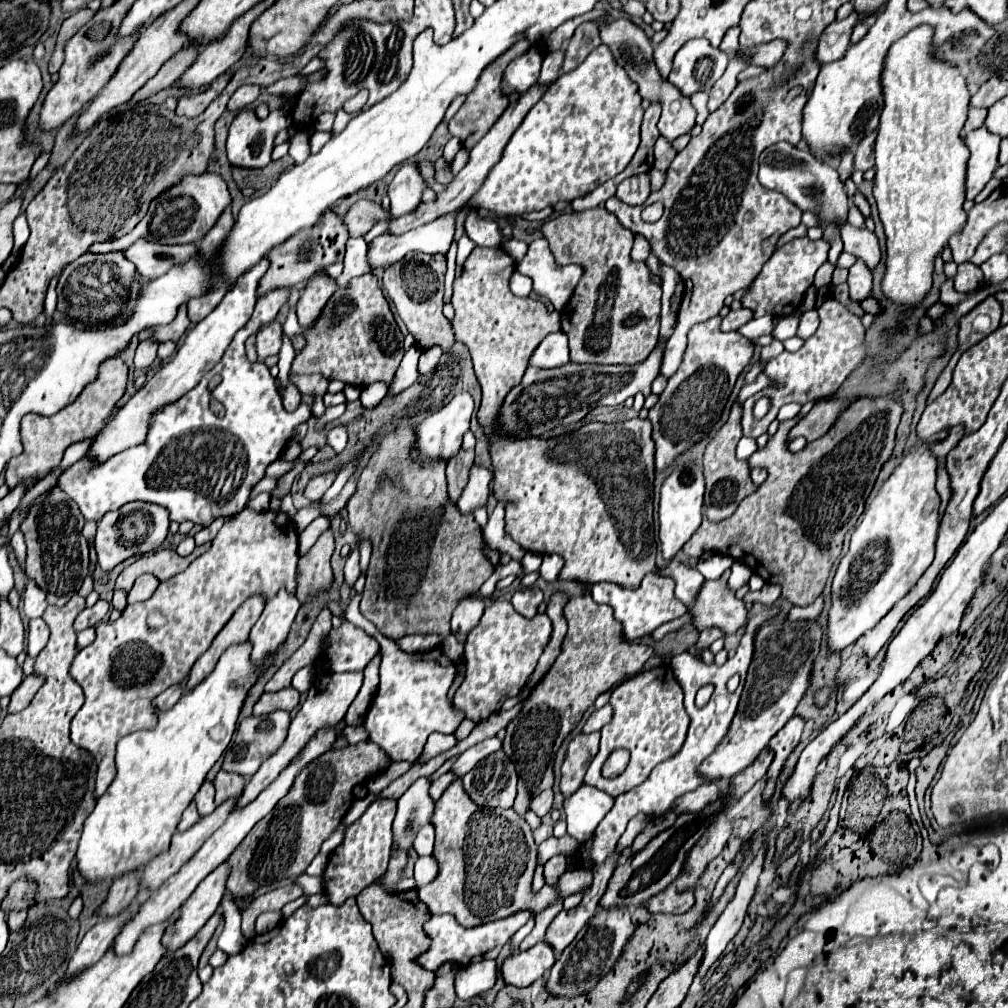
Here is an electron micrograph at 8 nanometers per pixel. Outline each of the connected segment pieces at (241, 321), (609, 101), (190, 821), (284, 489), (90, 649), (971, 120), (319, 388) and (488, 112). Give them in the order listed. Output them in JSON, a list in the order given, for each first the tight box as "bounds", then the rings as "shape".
[{"bounds":[90,258,270,460],"shape":[[[264,258],[260,260],[256,266],[252,266],[250,270],[246,270],[236,282],[234,286],[226,292],[226,296],[222,298],[222,302],[202,320],[198,322],[190,334],[186,336],[184,344],[178,348],[178,352],[174,354],[174,358],[170,362],[166,362],[120,410],[120,414],[110,422],[110,426],[98,434],[96,442],[90,446],[90,456],[94,460],[106,460],[110,458],[112,454],[120,452],[120,450],[126,450],[128,446],[136,446],[140,442],[144,442],[146,438],[146,432],[148,432],[148,420],[150,420],[150,414],[168,404],[168,402],[174,402],[174,398],[180,398],[180,394],[186,394],[188,390],[192,390],[200,380],[202,376],[212,370],[222,354],[226,352],[228,344],[232,342],[234,334],[250,320],[252,312],[254,312],[254,306],[256,306],[256,300],[258,300],[258,284],[264,276],[264,272],[268,270],[268,264],[270,260]]]},{"bounds":[468,44,644,216],"shape":[[[600,44],[578,68],[562,74],[546,90],[542,100],[536,102],[510,138],[500,162],[492,168],[492,174],[488,174],[484,186],[468,202],[478,208],[492,210],[498,216],[522,216],[590,194],[630,164],[640,144],[640,124],[644,114],[640,102],[642,98],[638,94],[638,86],[628,78],[626,70],[616,62],[608,46]]]},{"bounds":[178,802,202,832],"shape":[[[192,802],[192,804],[184,810],[184,814],[182,814],[182,820],[180,820],[178,830],[180,830],[180,832],[184,832],[184,830],[192,828],[200,818],[202,818],[202,816],[200,816],[200,814],[198,814],[198,810],[196,810],[196,802]]]},{"bounds":[272,463,304,500],"shape":[[[304,463],[295,465],[293,469],[280,477],[277,487],[272,492],[272,497],[278,497],[280,500],[290,490],[295,477],[304,469]]]},{"bounds":[70,508,300,796],"shape":[[[244,508],[234,520],[226,520],[226,522],[224,522],[224,526],[220,528],[218,536],[212,540],[212,546],[210,546],[208,552],[204,552],[202,556],[198,556],[184,572],[172,576],[172,578],[166,580],[166,582],[160,582],[160,586],[158,586],[158,590],[152,594],[152,598],[148,598],[148,600],[144,600],[144,602],[128,604],[118,620],[114,620],[114,622],[112,622],[112,620],[102,620],[102,622],[96,626],[96,638],[94,638],[94,642],[92,642],[90,646],[82,648],[82,650],[76,654],[76,658],[72,660],[72,666],[70,666],[72,678],[82,686],[84,696],[86,696],[82,708],[78,710],[78,714],[74,716],[74,720],[72,720],[72,724],[70,724],[70,738],[72,738],[72,742],[74,742],[76,746],[88,750],[88,752],[96,758],[96,762],[98,762],[96,796],[102,796],[102,794],[106,792],[106,788],[110,786],[110,782],[114,780],[114,776],[116,776],[114,754],[116,754],[116,744],[118,744],[118,740],[120,740],[122,736],[132,734],[132,732],[138,732],[138,730],[144,730],[144,728],[146,728],[146,730],[152,730],[152,726],[156,726],[156,722],[158,722],[158,718],[156,718],[158,708],[152,704],[152,700],[154,700],[158,694],[162,694],[168,686],[178,684],[178,682],[182,682],[182,680],[188,678],[192,664],[208,650],[208,646],[212,644],[212,640],[216,638],[216,634],[226,626],[226,622],[232,618],[232,614],[234,614],[250,596],[262,596],[262,598],[268,602],[268,600],[272,600],[272,598],[278,594],[280,588],[286,588],[288,594],[296,594],[296,586],[298,586],[296,578],[298,578],[298,560],[300,560],[300,556],[298,556],[298,532],[294,532],[294,530],[296,530],[294,522],[292,522],[288,516],[284,516],[282,512],[272,512],[272,510],[254,512],[254,510],[250,510],[250,508]]]},{"bounds":[964,108,988,136],"shape":[[[970,108],[970,116],[968,116],[968,122],[966,122],[966,126],[964,126],[964,136],[966,136],[968,132],[984,126],[986,114],[988,114],[986,108]]]},{"bounds":[289,374,329,396],"shape":[[[289,374],[291,383],[297,386],[302,394],[310,396],[324,395],[327,392],[329,381],[321,375],[292,375]]]},{"bounds":[448,42,532,152],"shape":[[[520,42],[520,46],[512,46],[512,50],[508,50],[508,54],[504,54],[504,58],[500,58],[500,62],[492,62],[492,66],[488,66],[488,70],[484,70],[484,74],[480,76],[480,86],[476,86],[476,94],[470,94],[464,104],[460,106],[460,110],[456,112],[456,116],[448,122],[448,130],[452,136],[458,136],[462,146],[470,152],[476,142],[480,142],[480,138],[484,138],[484,134],[494,126],[494,122],[502,116],[502,112],[508,106],[508,98],[502,94],[500,90],[500,82],[502,82],[502,74],[506,70],[506,66],[512,62],[512,58],[522,56],[532,44],[530,42]]]}]

